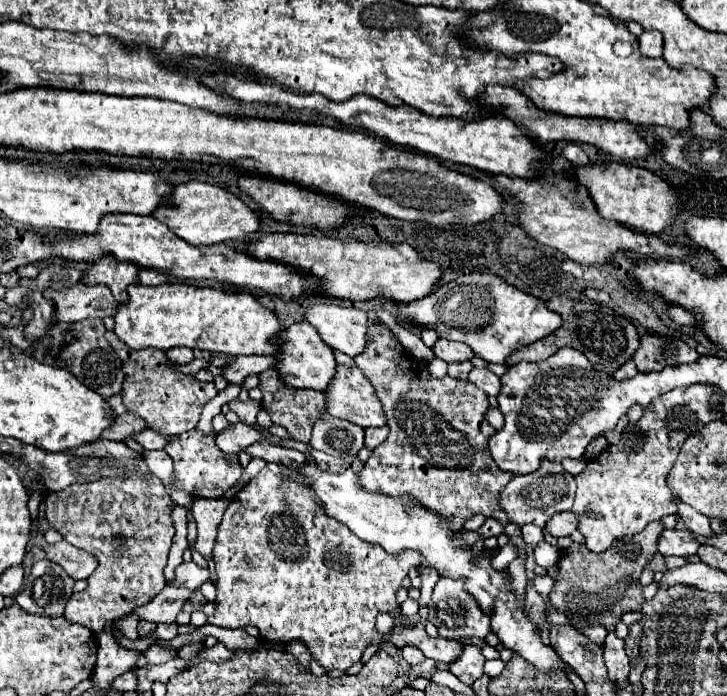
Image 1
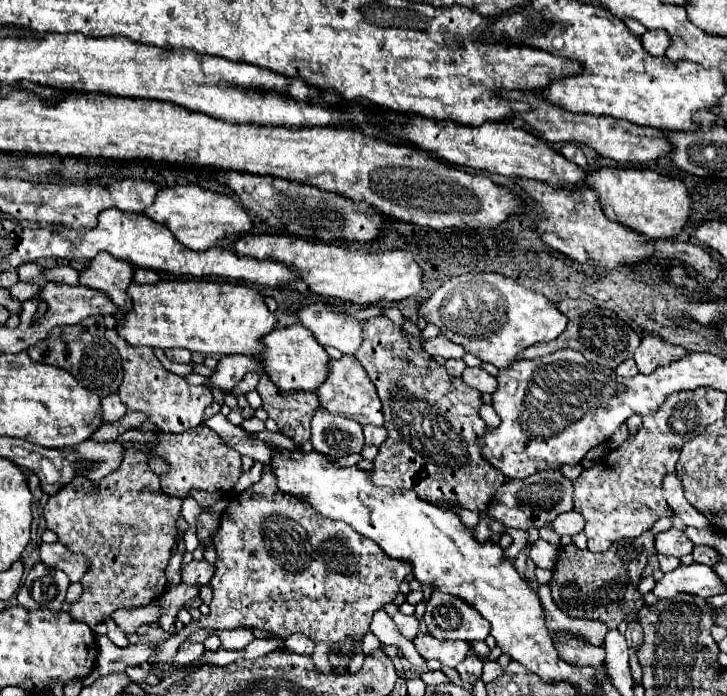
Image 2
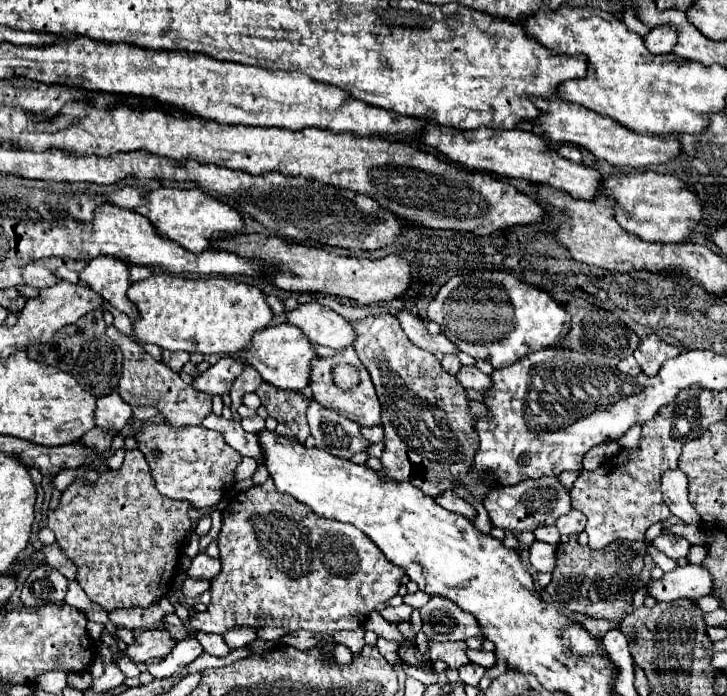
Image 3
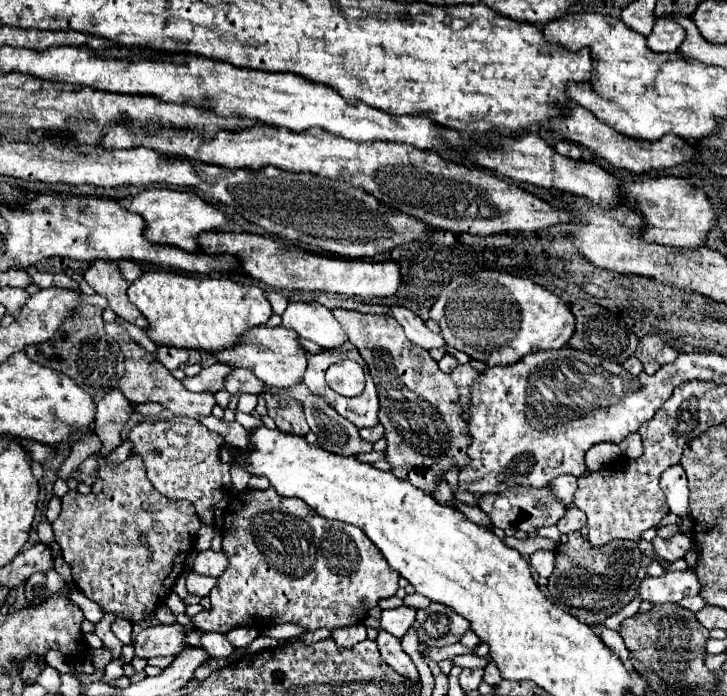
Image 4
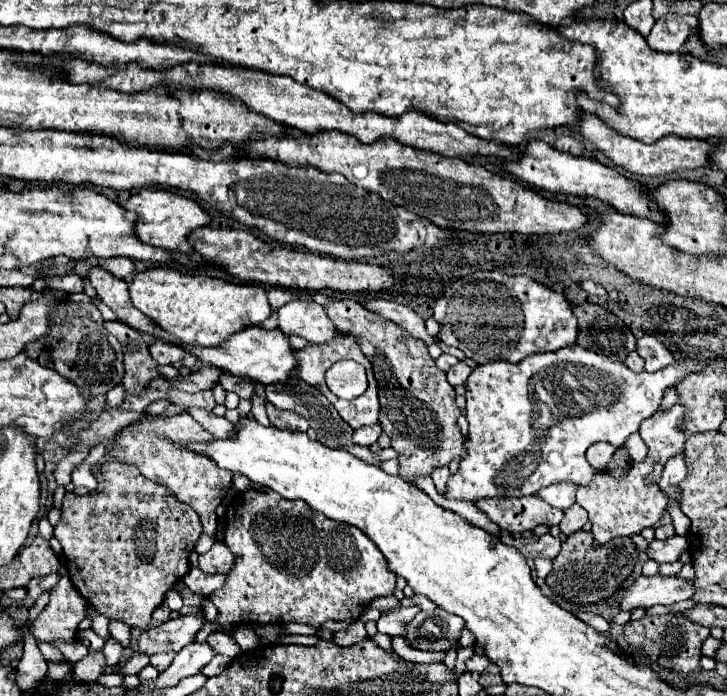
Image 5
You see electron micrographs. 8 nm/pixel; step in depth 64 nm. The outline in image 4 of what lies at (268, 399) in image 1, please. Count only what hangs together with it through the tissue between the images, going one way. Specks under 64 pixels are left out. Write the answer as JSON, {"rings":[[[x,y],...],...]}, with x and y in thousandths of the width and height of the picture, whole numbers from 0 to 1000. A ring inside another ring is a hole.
{"rings":[[[363,560],[358,569],[366,575],[369,598],[380,606],[380,615],[385,621],[410,624],[410,626],[421,626],[426,621],[426,615],[421,609],[421,601],[418,601],[415,580],[410,575],[388,578],[382,569],[377,569],[369,560]]]}

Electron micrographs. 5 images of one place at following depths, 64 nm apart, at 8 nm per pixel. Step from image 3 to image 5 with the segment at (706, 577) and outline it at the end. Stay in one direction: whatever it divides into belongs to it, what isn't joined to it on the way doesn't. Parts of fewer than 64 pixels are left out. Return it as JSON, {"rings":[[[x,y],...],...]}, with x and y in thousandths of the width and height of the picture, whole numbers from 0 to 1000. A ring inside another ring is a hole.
{"rings":[[[880,828],[867,848],[861,848],[853,862],[856,876],[869,874],[894,874],[902,868],[924,871],[935,862],[952,859],[957,851],[952,833],[941,833],[935,828]]]}

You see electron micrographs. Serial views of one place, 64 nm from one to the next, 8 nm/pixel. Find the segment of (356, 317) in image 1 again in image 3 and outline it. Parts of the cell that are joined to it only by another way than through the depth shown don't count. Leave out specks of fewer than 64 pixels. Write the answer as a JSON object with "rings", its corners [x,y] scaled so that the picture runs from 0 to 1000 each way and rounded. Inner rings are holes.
{"rings":[[[415,434],[399,451],[396,463],[410,468],[432,494],[473,503],[487,497],[490,477],[479,460],[462,451],[457,443],[437,434]]]}

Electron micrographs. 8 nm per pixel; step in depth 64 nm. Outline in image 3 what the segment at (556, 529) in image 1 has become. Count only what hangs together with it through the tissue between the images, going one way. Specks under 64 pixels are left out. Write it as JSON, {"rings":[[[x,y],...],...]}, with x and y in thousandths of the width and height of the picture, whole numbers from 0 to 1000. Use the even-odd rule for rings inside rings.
{"rings":[[[784,733],[781,739],[770,741],[765,747],[765,759],[770,767],[779,767],[779,770],[790,770],[790,767],[798,767],[806,756],[806,741],[795,733]]]}

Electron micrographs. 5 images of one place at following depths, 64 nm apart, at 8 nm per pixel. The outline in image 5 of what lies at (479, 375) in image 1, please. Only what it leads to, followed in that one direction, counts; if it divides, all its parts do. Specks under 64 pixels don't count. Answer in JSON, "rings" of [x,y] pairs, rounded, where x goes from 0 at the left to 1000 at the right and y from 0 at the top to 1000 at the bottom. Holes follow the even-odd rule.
{"rings":[[[630,520],[627,526],[622,526],[616,532],[616,549],[622,555],[633,555],[633,552],[638,552],[644,546],[646,537],[649,537],[649,529],[641,520]]]}

